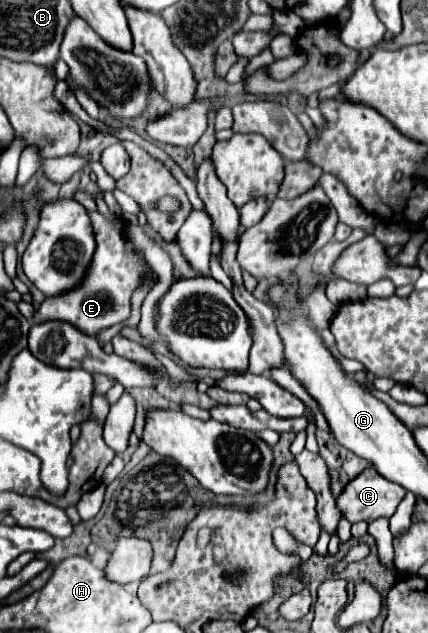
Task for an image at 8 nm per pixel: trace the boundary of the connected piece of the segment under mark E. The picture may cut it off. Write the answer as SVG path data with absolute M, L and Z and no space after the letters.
M91 213L95 239L97 239L97 251L95 261L91 263L91 269L87 271L87 281L83 281L83 287L73 289L71 293L63 293L59 297L47 297L39 311L33 315L33 325L39 325L43 321L67 321L69 325L81 329L87 335L97 335L99 331L113 327L125 317L129 317L131 309L131 293L139 283L139 277L145 275L149 269L143 265L137 257L127 255L123 249L123 225L111 223L101 213Z

